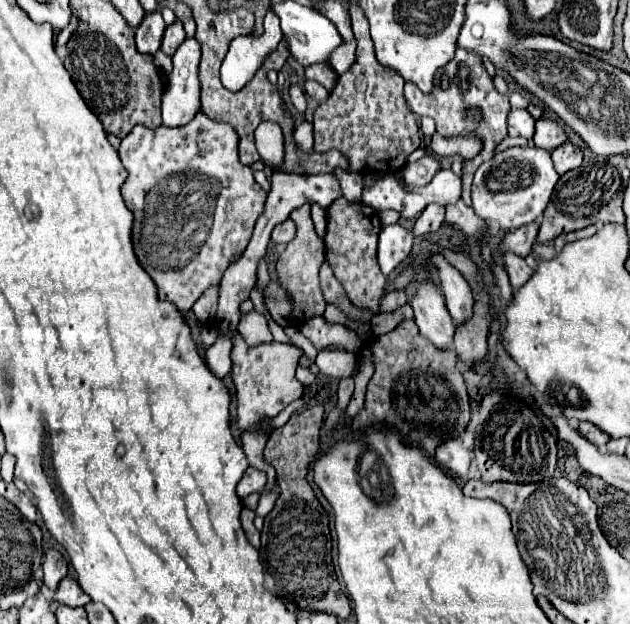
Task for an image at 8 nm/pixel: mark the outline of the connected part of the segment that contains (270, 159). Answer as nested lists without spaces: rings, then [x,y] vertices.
[[[262,122],[256,132],[256,150],[262,156],[262,160],[274,170],[282,168],[284,162],[284,136],[282,128],[276,122]]]

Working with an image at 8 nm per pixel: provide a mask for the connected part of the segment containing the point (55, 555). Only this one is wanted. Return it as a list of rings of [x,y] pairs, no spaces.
[[[48,548],[44,552],[44,562],[42,562],[42,570],[44,570],[44,584],[50,588],[50,590],[56,590],[58,588],[58,582],[66,576],[68,572],[68,564],[66,560],[62,558],[62,554],[58,550],[52,550]]]

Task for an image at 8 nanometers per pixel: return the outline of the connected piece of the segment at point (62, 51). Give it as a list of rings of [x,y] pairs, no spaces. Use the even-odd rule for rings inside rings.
[[[72,20],[64,30],[58,32],[58,36],[56,36],[56,52],[58,52],[60,58],[66,56],[66,52],[68,52],[68,50],[66,50],[66,44],[68,44],[68,40],[70,40],[72,32],[76,30],[76,26],[78,26],[78,20]]]

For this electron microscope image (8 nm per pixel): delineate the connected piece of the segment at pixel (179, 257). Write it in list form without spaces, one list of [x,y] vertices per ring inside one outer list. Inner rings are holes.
[[[198,110],[192,122],[178,128],[158,126],[152,130],[138,124],[122,140],[118,154],[130,172],[122,186],[122,196],[134,212],[132,236],[136,256],[152,280],[158,282],[158,296],[174,302],[182,312],[188,312],[210,286],[220,282],[222,272],[246,248],[254,222],[264,212],[268,192],[254,180],[250,166],[242,168],[234,128],[210,120],[202,110]]]

